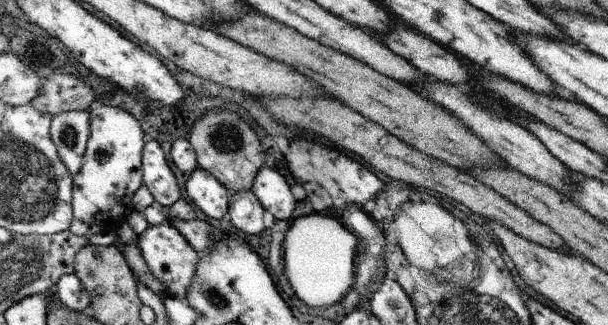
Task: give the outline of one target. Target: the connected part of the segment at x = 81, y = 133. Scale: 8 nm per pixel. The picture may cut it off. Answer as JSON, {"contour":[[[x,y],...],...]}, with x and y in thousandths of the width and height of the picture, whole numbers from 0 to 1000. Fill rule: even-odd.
{"contour":[[[113,342],[90,354],[82,382],[82,415],[94,446],[97,489],[109,502],[110,526],[127,538],[140,495],[146,437],[146,348]]]}

